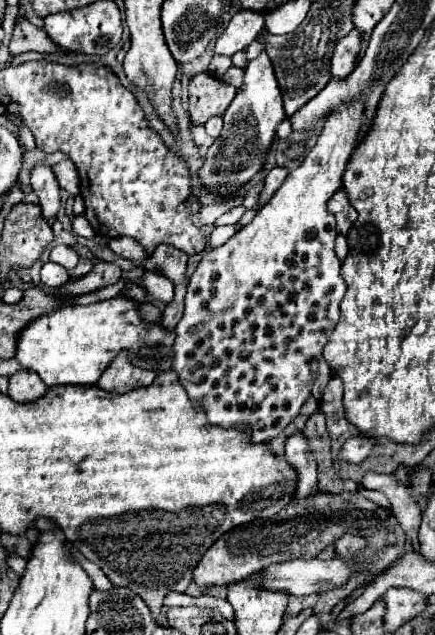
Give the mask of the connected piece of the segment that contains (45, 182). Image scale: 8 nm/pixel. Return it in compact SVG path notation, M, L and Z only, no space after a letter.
M44 163L36 165L32 169L30 185L32 185L32 191L40 199L42 219L46 219L46 221L56 219L62 203L60 203L60 187L58 187L58 181L56 181L56 177L52 173L52 167L44 165Z

